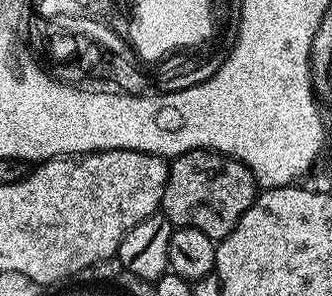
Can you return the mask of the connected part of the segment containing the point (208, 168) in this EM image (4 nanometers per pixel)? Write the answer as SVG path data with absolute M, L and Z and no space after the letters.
M206 149L186 151L184 155L176 155L170 160L161 211L175 227L201 229L201 233L205 233L210 239L218 241L224 239L235 228L237 221L241 221L241 217L249 209L256 194L255 174L241 161L231 159L228 155L220 155L217 151Z

